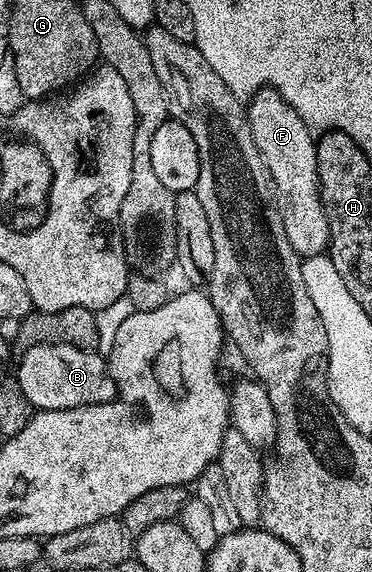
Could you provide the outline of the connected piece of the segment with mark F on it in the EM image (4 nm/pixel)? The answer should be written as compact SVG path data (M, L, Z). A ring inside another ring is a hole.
M259 89L246 106L248 124L252 128L252 140L260 148L264 164L272 172L274 197L278 200L278 211L284 220L284 232L288 232L288 244L302 258L312 258L330 245L330 225L320 200L318 173L316 172L315 135L310 126L300 120L296 108L280 96L278 90Z

